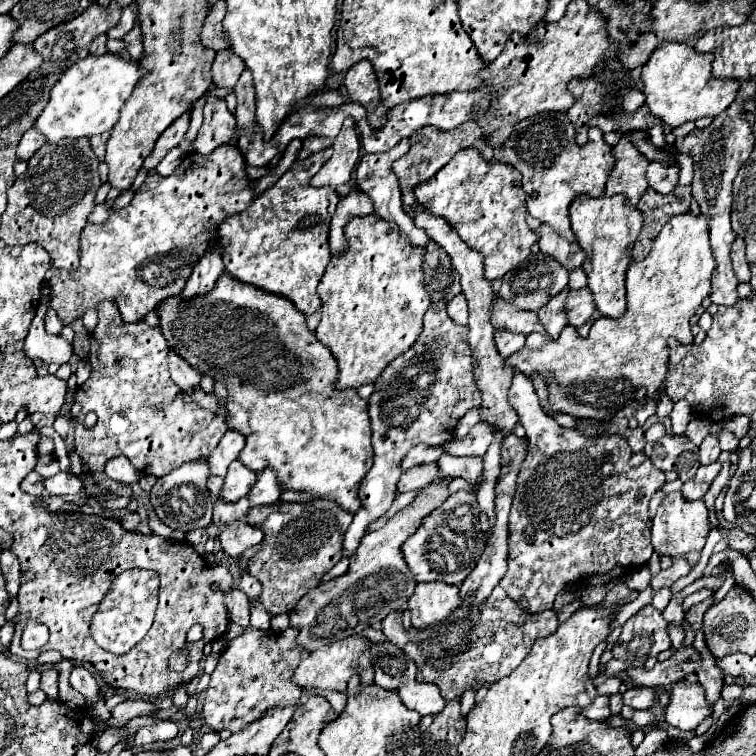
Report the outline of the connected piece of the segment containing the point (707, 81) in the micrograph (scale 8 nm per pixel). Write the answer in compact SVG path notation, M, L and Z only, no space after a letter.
M661 42L641 72L643 92L647 96L645 104L651 114L659 116L667 126L677 128L683 122L703 116L719 116L727 110L739 92L739 82L715 78L711 74L711 60L711 52L695 52L691 46L681 42Z

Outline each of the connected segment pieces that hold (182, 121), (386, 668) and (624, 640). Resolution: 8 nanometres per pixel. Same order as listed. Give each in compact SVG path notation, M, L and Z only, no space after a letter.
M185 112L183 116L179 116L179 118L157 138L155 148L153 148L153 152L145 158L143 166L145 166L147 170L153 170L153 168L165 158L165 154L167 154L169 150L173 150L173 148L181 142L181 138L183 138L183 134L187 132L187 128L189 128L189 114Z
M383 658L381 666L377 664L377 670L375 670L375 684L381 688L397 688L403 704L419 712L421 716L427 716L427 714L435 716L445 706L445 700L441 698L439 688L435 684L415 680L413 662L405 662L405 666L399 664L395 672L393 662L385 662Z
M641 608L623 624L621 636L611 648L613 658L625 660L633 668L643 666L647 658L671 648L667 626L669 624L663 620L657 608Z

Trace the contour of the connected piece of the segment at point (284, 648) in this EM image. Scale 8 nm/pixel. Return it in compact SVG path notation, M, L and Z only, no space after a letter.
M247 628L241 636L227 642L225 652L211 672L211 682L203 698L203 718L211 730L237 732L269 708L300 704L302 690L289 676L309 652L293 646L295 636L297 630L293 628L287 628L281 634Z

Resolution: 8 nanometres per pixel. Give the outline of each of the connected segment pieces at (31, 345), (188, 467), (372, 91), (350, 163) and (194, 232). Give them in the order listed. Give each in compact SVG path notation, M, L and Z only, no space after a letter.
M41 308L41 314L33 318L33 324L29 326L29 332L23 342L23 352L31 360L43 360L45 364L65 364L73 356L73 346L63 340L59 334L47 334L43 328L45 308Z
M197 458L193 462L185 462L167 476L161 476L151 488L151 506L155 508L159 520L175 530L195 530L205 528L211 522L213 496L209 494L205 482L209 478L209 462L205 458Z
M359 60L347 70L345 88L347 88L347 96L353 102L359 102L361 106L367 108L367 120L371 128L381 128L385 124L387 108L381 104L379 80L369 60Z
M345 120L341 132L335 138L333 144L333 156L321 166L321 170L311 178L311 184L315 188L319 186L339 186L347 184L351 180L351 172L359 158L359 136L355 132L353 120Z
M223 144L221 148L215 148L209 156L191 154L189 166L183 166L183 164L181 164L181 166L179 166L171 176L167 176L167 178L163 178L163 176L159 176L159 174L147 176L147 180L145 180L143 186L135 192L135 196L133 196L133 200L131 200L129 206L125 206L125 208L117 210L115 214L111 214L103 224L87 224L87 226L83 228L81 240L79 240L79 242L81 242L81 256L79 256L77 272L59 272L59 270L57 270L57 276L51 276L51 278L49 278L49 284L51 284L51 308L59 314L59 318L61 318L65 324L71 324L75 318L81 318L81 316L85 314L85 310L97 308L97 304L103 302L103 300L111 300L111 302L117 304L117 308L119 308L119 312L121 312L121 318L123 318L125 322L139 322L139 320L143 320L151 310L155 310L157 304L161 304L161 300L169 300L169 296L177 296L177 294L183 290L185 282L189 280L197 258L205 256L205 252L207 252L209 248L217 246L217 244L215 244L215 242L217 242L217 232L215 232L215 230L217 230L217 224L219 224L221 220L225 220L227 216L235 214L235 212L243 212L243 210L249 208L249 204L253 202L253 198L255 198L255 192L253 192L253 188L251 188L251 182L253 182L253 180L247 176L245 168L247 168L247 162L245 162L241 150L239 150L237 146Z

